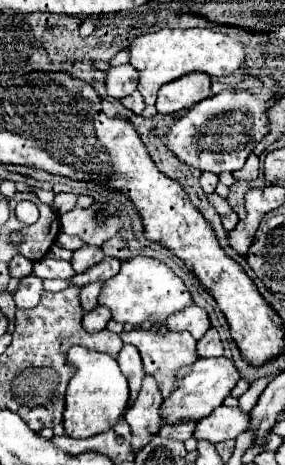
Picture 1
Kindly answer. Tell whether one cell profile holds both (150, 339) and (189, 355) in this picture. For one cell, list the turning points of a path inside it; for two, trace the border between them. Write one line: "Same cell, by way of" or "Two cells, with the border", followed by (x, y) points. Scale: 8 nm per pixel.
Same cell, by way of (171, 345)

